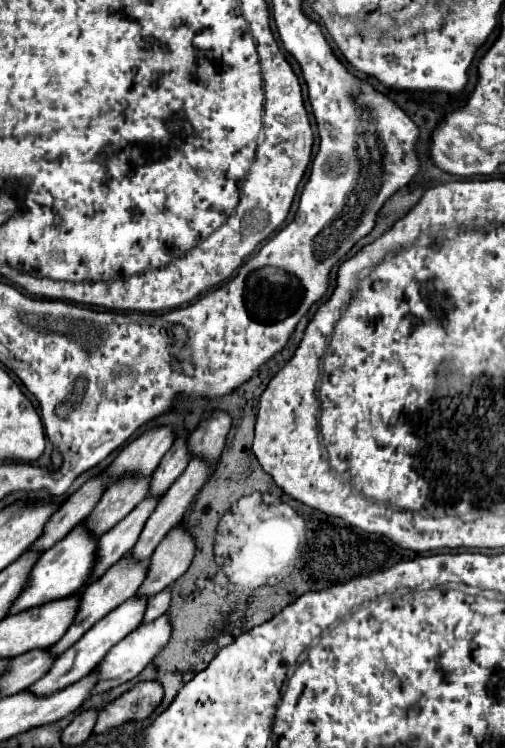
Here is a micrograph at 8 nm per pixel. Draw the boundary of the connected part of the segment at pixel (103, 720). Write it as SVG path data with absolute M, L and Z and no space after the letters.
M138 682L132 690L124 692L120 698L112 700L98 714L98 722L94 732L106 732L114 726L120 726L128 720L144 720L162 700L162 684L160 682Z

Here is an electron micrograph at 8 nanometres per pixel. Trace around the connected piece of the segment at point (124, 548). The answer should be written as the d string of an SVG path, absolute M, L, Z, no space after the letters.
M146 496L136 510L132 510L124 520L120 520L112 530L100 536L98 544L98 564L92 572L92 580L100 578L114 562L118 562L124 554L132 550L136 544L136 538L140 536L140 530L144 528L144 522L148 520L148 514L156 508L160 500L154 496Z

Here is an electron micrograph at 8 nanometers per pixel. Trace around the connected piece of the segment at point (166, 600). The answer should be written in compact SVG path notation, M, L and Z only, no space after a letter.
M168 586L166 590L162 590L162 592L156 594L154 598L150 598L148 610L146 610L146 614L144 614L144 622L152 622L154 618L162 616L162 614L170 608L170 602L172 602L172 586Z

